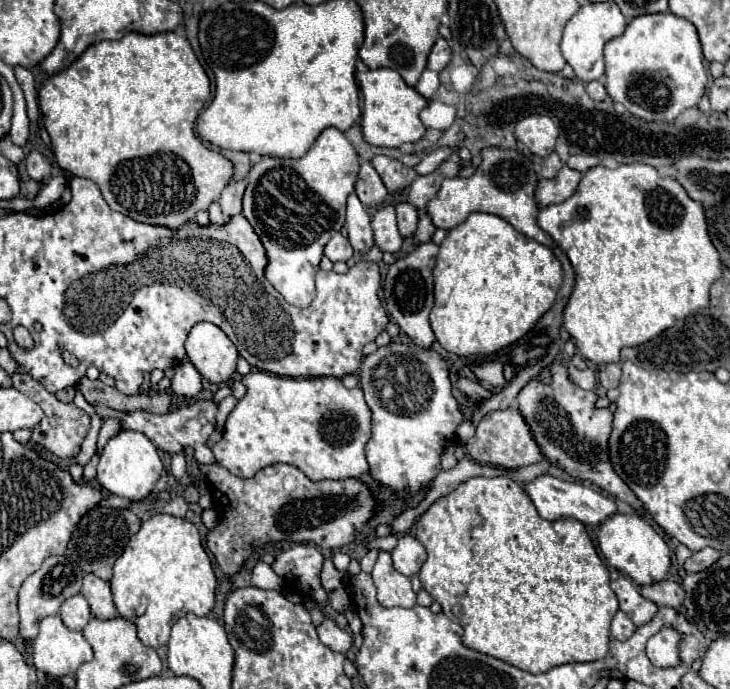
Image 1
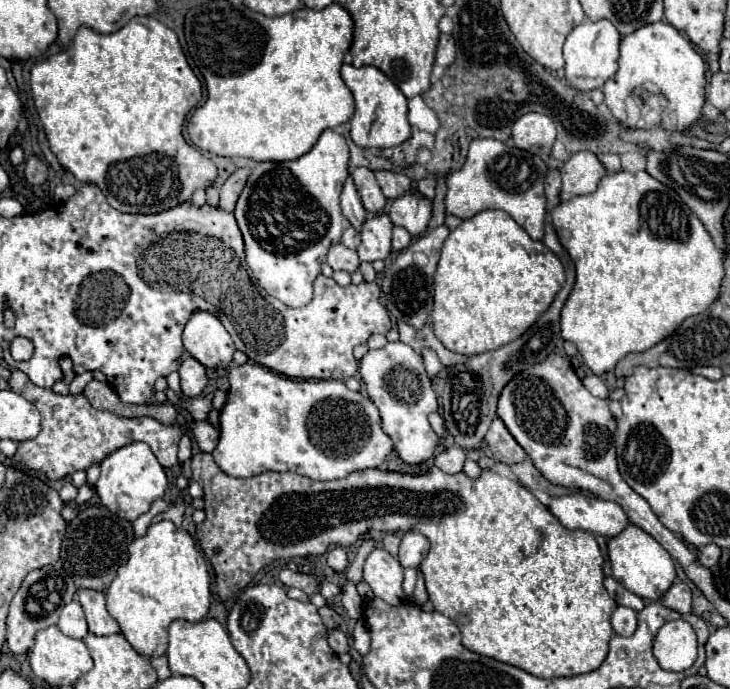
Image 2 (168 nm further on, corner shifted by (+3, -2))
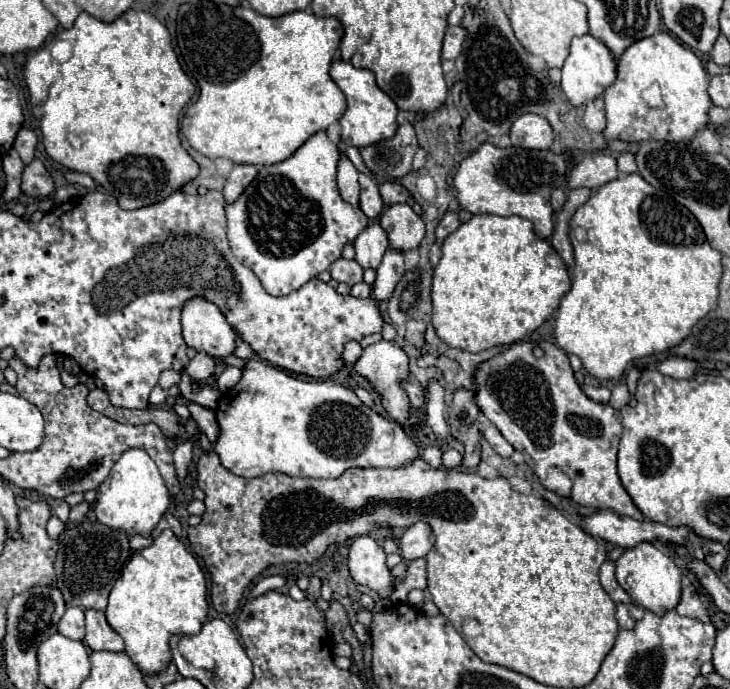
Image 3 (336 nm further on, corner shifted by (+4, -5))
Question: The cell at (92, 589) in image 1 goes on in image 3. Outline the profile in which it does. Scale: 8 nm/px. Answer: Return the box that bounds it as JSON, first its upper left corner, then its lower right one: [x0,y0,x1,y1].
[84,610,124,652]

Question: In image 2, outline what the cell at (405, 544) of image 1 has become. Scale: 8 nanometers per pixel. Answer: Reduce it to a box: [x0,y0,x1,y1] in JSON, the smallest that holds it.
[399,531,429,567]

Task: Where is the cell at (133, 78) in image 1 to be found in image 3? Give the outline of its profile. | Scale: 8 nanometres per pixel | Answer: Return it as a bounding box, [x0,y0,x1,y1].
[24,8,200,210]

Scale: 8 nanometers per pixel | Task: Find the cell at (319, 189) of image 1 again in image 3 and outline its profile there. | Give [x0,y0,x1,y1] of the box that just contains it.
[226,132,368,296]

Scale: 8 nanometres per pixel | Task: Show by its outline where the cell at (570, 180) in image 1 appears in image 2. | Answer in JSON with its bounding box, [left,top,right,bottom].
[561,151,607,201]

